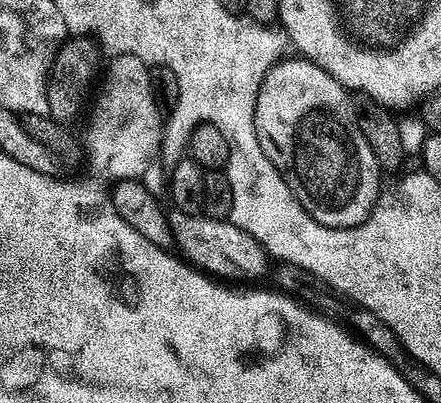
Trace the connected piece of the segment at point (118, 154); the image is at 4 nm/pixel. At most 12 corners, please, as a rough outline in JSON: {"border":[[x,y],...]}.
{"border":[[136,55],[105,62],[90,145],[133,181],[159,156],[164,115]]}

